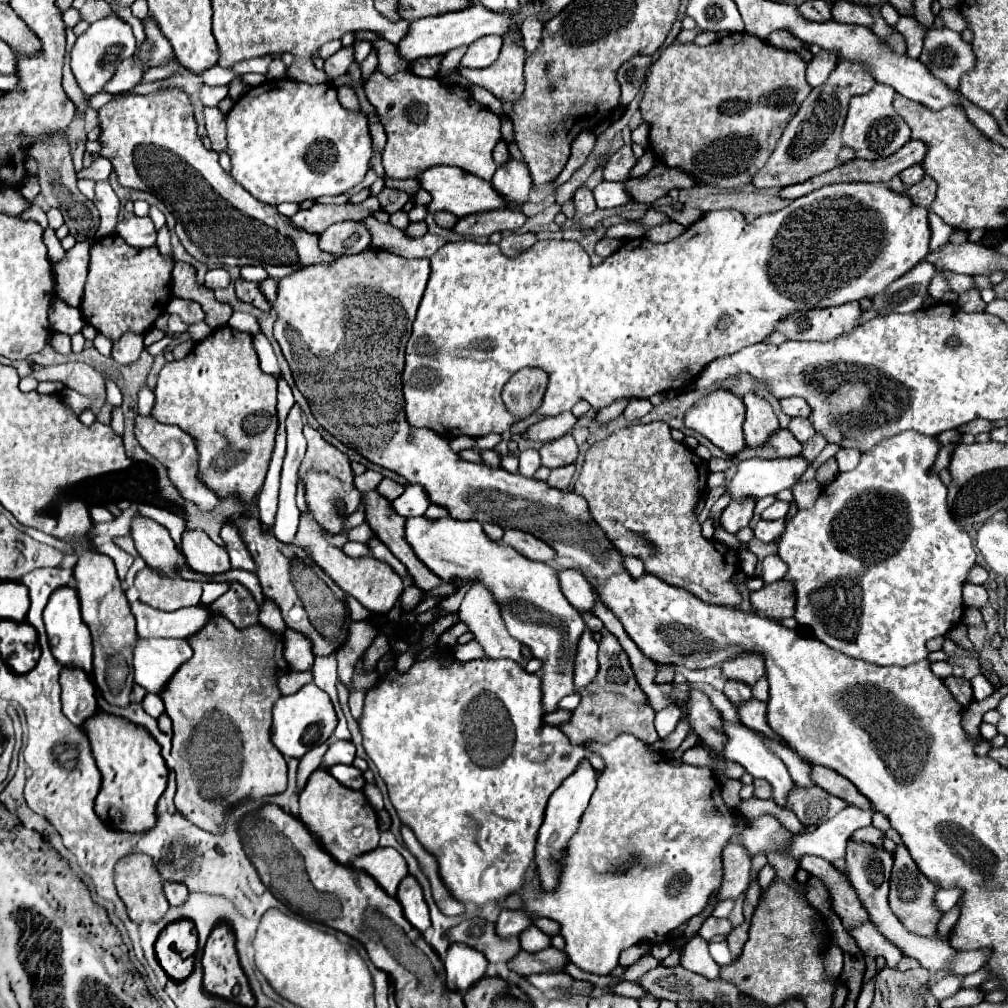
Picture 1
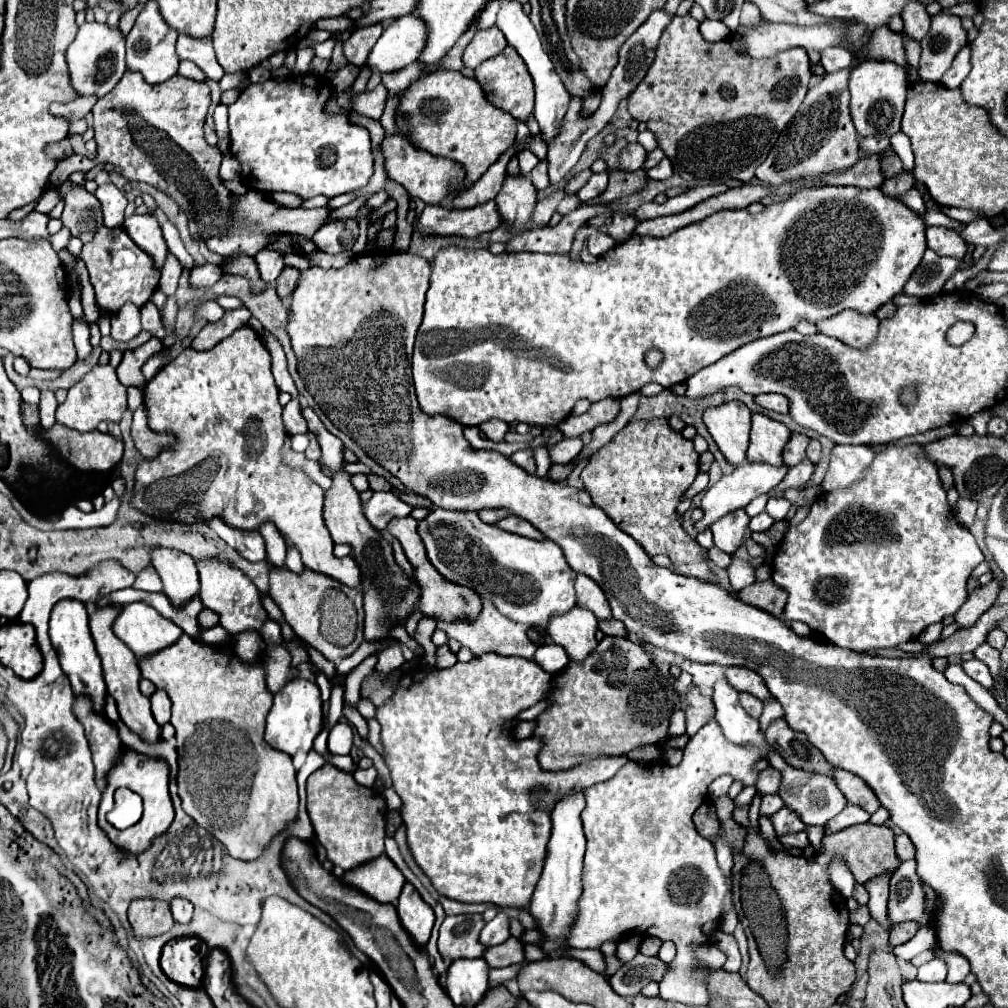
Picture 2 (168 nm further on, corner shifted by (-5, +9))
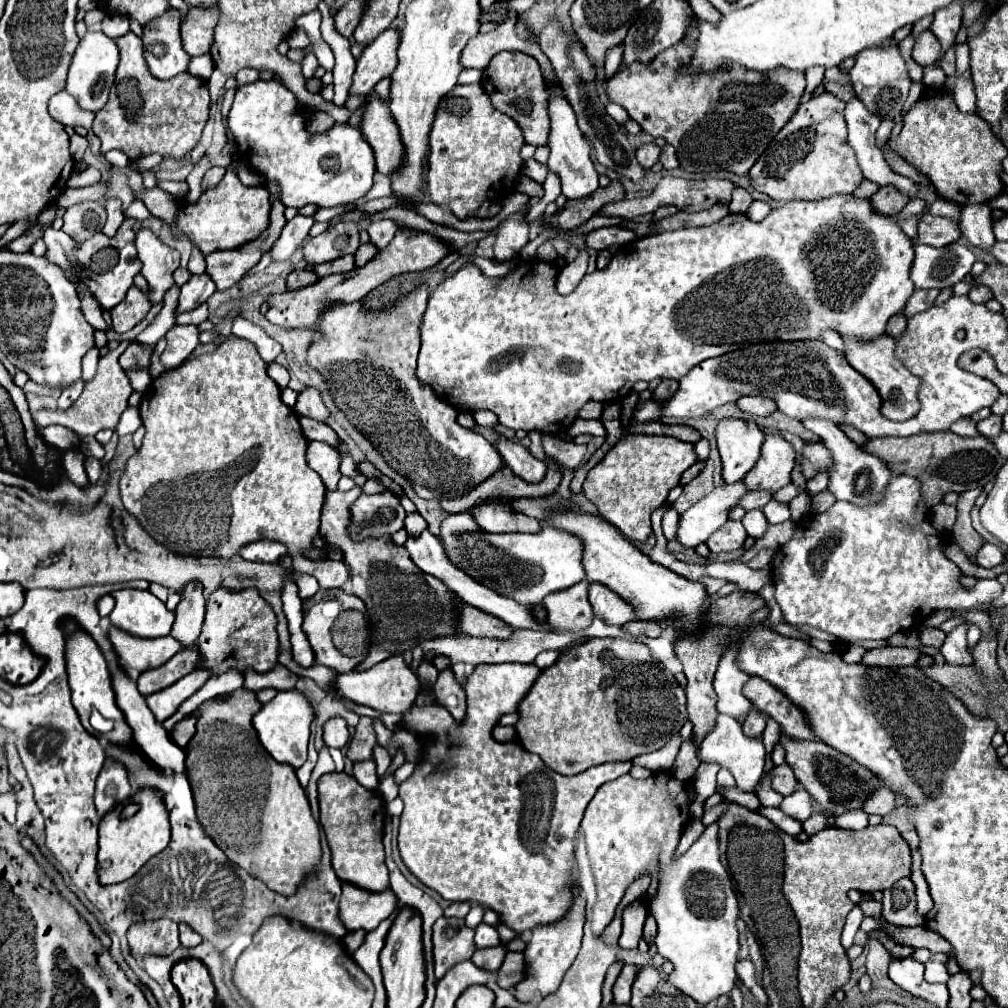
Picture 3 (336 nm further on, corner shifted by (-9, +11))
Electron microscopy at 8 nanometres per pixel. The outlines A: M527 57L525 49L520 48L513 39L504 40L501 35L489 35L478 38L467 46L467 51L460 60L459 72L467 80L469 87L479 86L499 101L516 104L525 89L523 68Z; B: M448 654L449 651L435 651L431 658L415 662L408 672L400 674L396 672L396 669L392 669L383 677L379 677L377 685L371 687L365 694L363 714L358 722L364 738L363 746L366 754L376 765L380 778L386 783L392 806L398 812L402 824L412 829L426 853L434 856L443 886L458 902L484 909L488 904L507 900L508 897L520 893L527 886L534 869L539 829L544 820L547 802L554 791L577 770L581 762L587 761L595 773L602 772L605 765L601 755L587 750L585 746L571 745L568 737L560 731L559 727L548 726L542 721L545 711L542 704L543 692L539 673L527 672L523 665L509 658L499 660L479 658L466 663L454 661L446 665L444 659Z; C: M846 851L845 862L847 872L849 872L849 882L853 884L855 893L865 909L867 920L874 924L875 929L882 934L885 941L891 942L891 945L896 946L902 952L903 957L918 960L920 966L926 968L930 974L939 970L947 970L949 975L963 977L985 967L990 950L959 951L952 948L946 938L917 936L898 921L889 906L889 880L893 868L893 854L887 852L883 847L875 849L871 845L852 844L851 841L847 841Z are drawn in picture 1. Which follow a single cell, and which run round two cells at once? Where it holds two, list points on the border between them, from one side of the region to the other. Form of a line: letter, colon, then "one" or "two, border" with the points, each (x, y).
A: two, border (504, 40), (497, 58), (486, 67), (459, 67)
B: one
C: one

